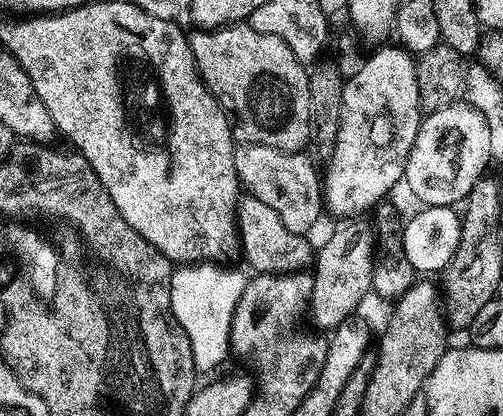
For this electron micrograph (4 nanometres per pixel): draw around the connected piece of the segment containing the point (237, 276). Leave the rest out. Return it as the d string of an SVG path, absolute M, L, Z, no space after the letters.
M202 261L196 265L185 265L180 268L179 277L173 280L173 313L181 322L181 328L187 333L193 350L193 360L198 372L213 371L231 351L231 332L233 317L237 314L237 305L245 294L247 275L241 271L232 271L229 267L217 267L216 262Z

